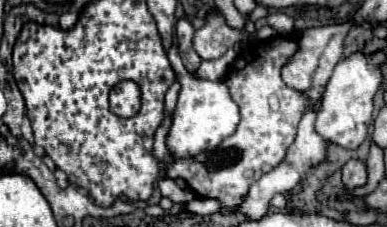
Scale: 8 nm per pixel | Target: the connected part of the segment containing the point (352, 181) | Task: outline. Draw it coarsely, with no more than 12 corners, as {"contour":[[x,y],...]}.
{"contour":[[359,159],[343,167],[343,185],[361,187],[367,181],[367,167]]}

